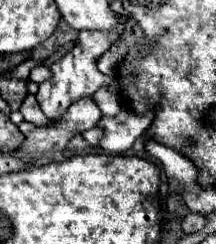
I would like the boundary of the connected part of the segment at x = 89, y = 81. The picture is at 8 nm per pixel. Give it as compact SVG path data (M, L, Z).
M122 29L120 31L110 31L110 33L104 33L104 31L82 31L80 37L78 37L78 45L74 45L74 49L64 59L60 59L58 63L50 65L54 75L52 75L52 79L40 83L40 89L36 93L40 109L50 121L60 119L74 101L78 101L82 97L92 97L100 87L108 87L112 83L112 77L106 77L104 73L98 71L96 57L106 53L110 49L110 45L118 39L120 33L122 33Z

